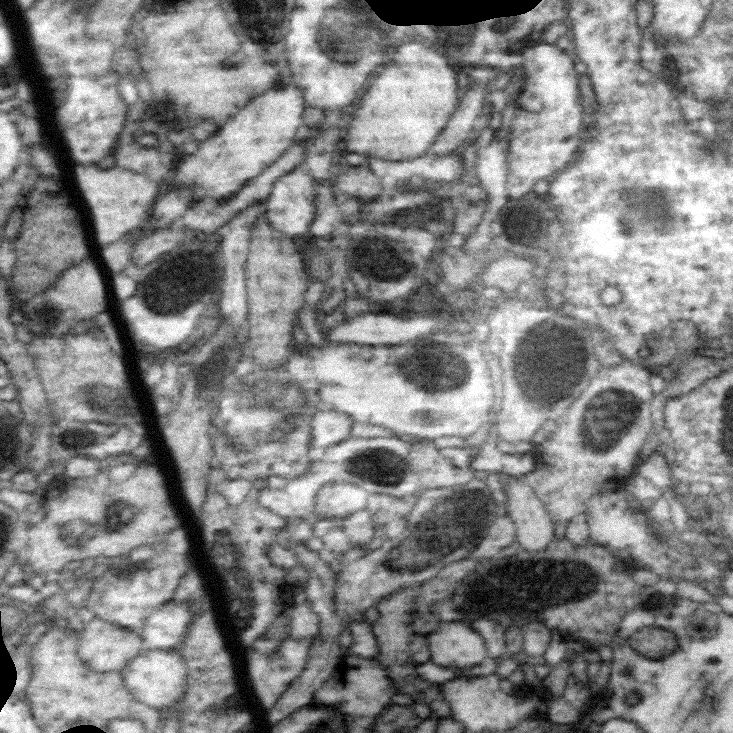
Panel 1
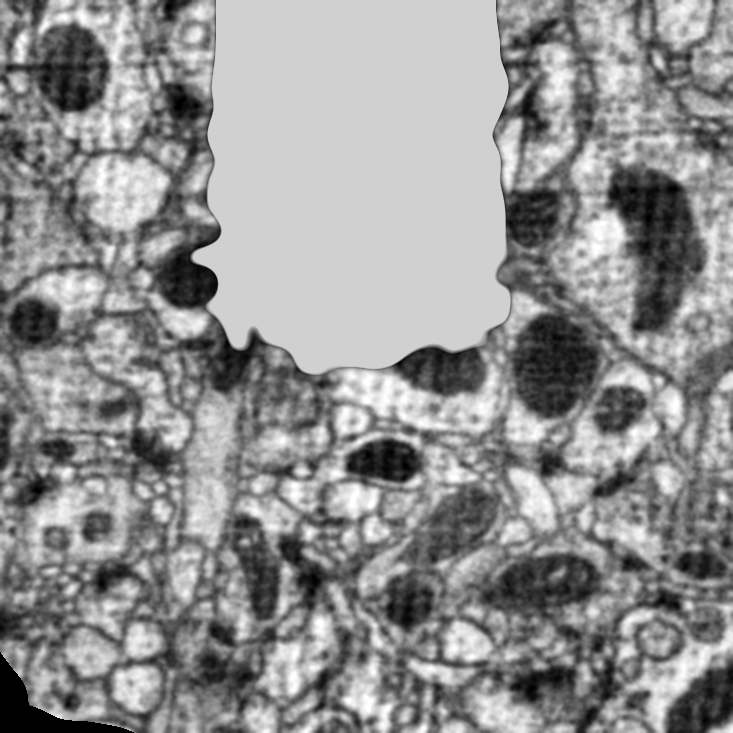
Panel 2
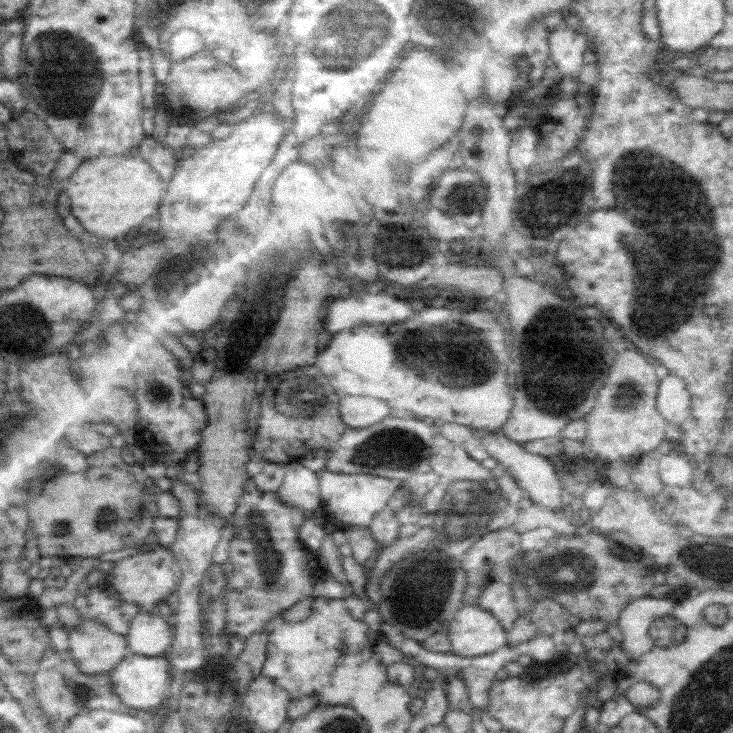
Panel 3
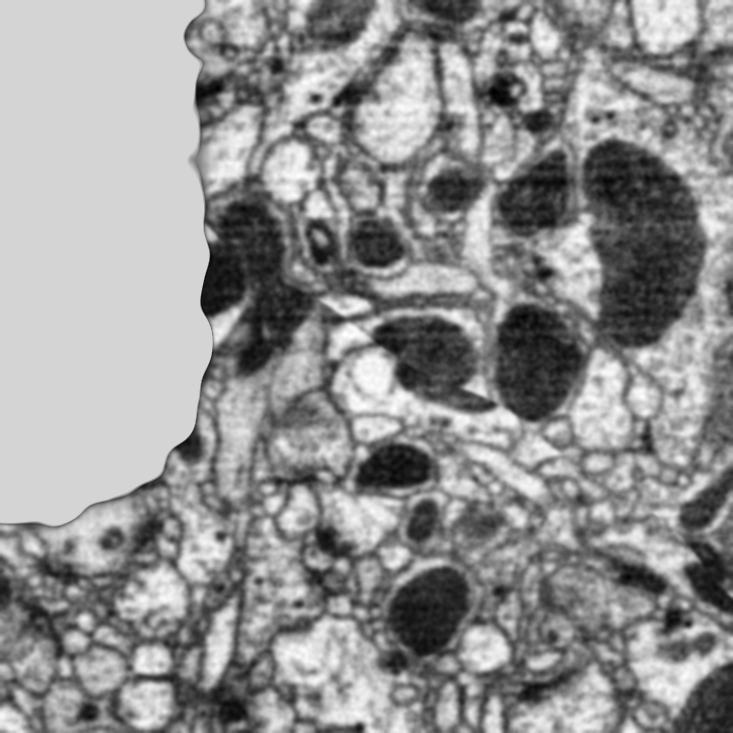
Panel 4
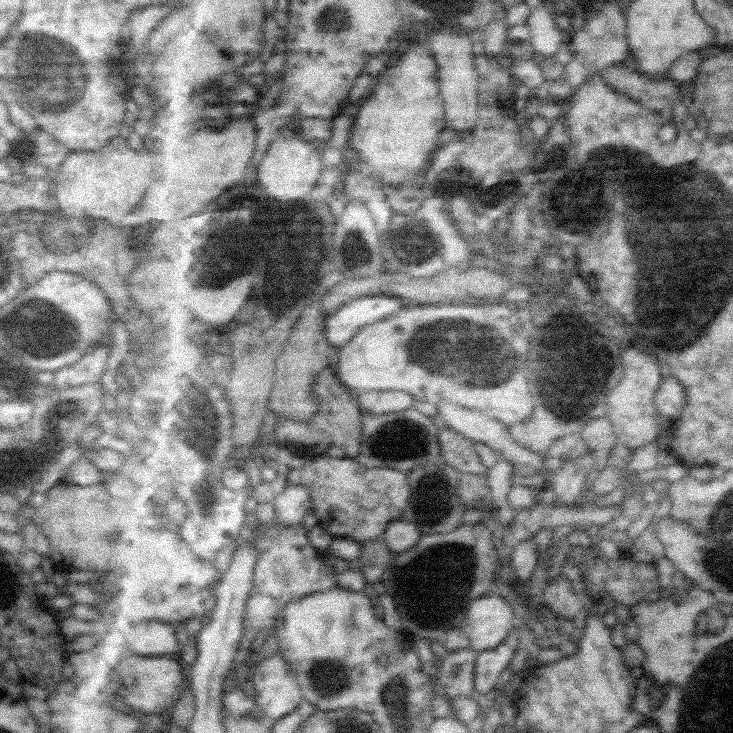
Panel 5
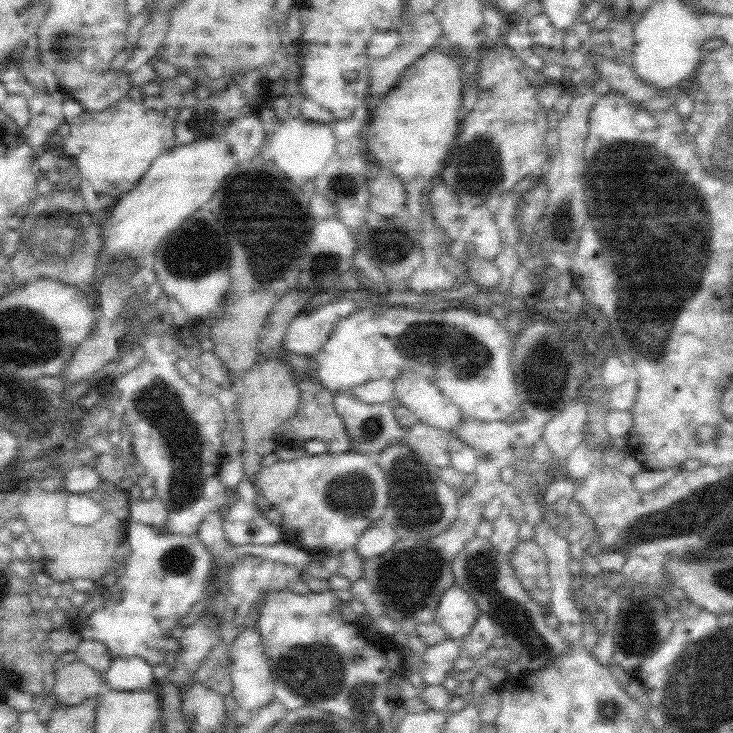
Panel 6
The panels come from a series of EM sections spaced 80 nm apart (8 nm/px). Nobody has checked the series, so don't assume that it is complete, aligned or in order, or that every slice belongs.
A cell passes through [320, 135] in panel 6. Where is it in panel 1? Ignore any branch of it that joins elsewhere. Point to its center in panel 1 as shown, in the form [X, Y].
[291, 209]

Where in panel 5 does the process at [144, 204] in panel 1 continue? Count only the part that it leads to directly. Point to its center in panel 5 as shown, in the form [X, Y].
[95, 190]

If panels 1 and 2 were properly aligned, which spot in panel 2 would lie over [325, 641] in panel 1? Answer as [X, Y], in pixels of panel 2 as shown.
[342, 635]

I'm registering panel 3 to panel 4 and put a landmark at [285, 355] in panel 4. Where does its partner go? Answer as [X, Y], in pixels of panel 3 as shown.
[278, 335]

